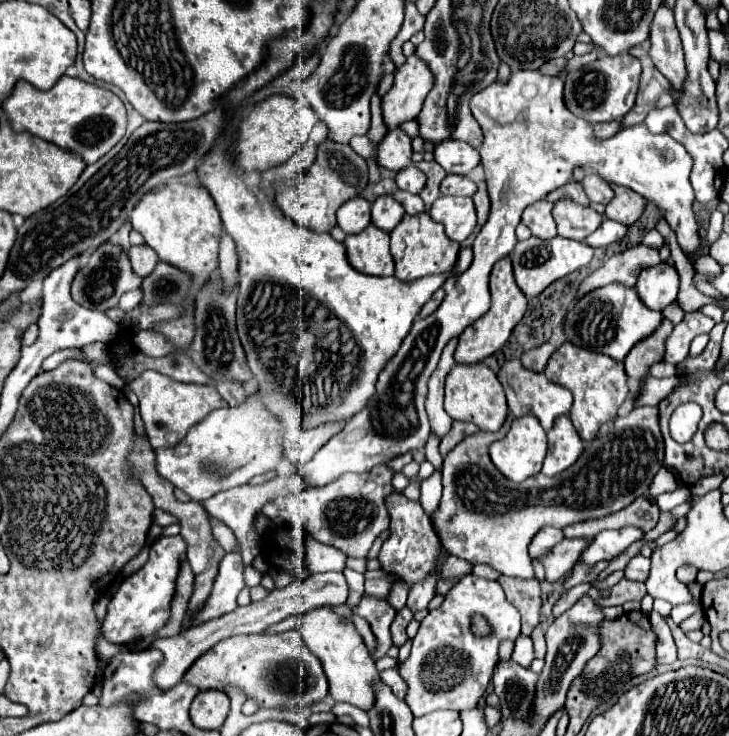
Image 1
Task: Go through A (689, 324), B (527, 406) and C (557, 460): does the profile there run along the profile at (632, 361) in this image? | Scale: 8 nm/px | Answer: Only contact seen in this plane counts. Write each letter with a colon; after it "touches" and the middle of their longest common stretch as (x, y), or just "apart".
A: touches (665, 343)
B: apart
C: apart

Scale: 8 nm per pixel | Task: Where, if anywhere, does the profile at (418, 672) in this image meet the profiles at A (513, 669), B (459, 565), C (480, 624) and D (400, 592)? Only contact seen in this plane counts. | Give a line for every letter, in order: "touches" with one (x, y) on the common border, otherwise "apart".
A: touches (493, 670)
B: touches (464, 575)
C: touches (486, 621)
D: apart

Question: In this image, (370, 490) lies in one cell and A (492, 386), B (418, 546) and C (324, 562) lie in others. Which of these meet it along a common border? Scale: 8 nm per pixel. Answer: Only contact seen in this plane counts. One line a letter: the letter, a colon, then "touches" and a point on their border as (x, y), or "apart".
A: apart
B: touches (387, 508)
C: touches (329, 545)

